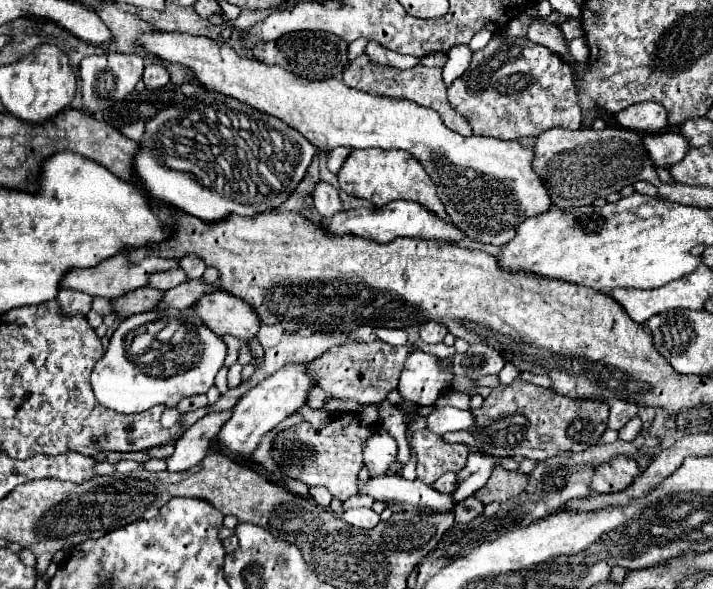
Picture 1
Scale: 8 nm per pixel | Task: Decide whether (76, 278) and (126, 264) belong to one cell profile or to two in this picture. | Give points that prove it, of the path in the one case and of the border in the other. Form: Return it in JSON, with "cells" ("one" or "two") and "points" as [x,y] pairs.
{"cells":"one","points":[[99,277]]}

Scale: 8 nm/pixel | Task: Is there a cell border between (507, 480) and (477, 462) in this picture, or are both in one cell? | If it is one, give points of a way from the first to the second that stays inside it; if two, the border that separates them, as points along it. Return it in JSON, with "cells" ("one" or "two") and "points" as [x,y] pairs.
{"cells":"two","points":[[473,495],[476,491],[478,491],[478,489],[481,489],[488,482],[488,479],[490,478],[492,471],[495,469],[495,466],[498,465]]}

